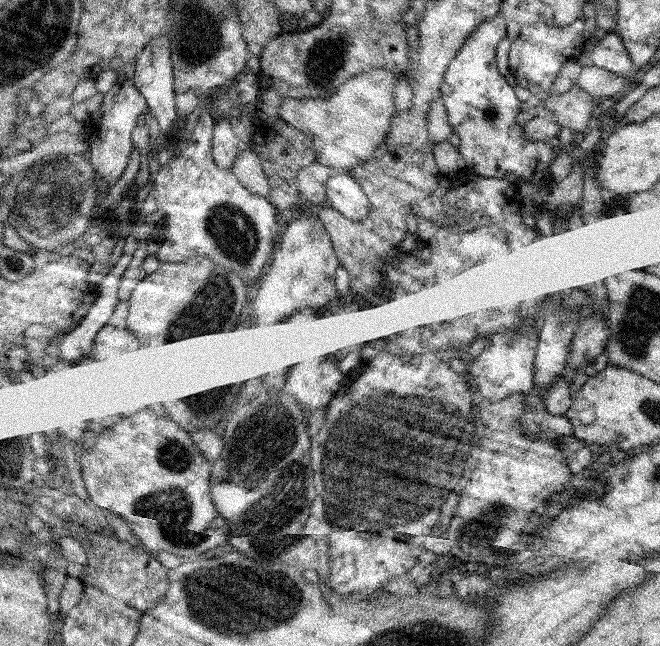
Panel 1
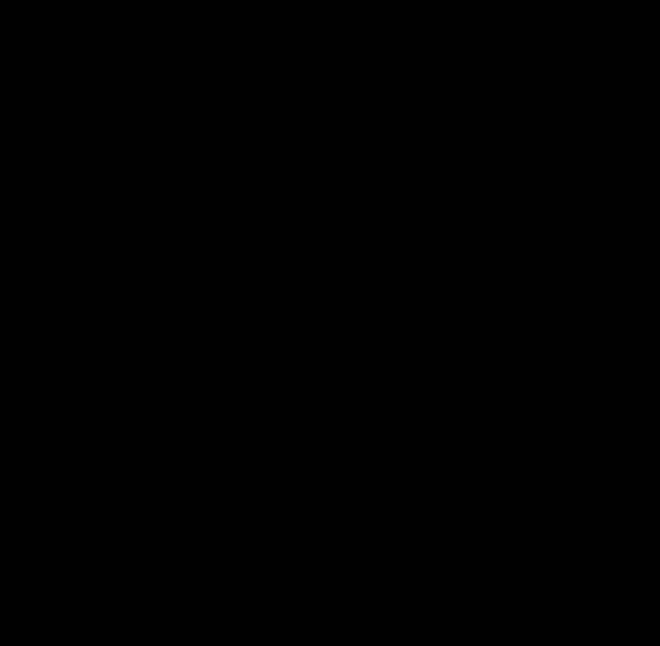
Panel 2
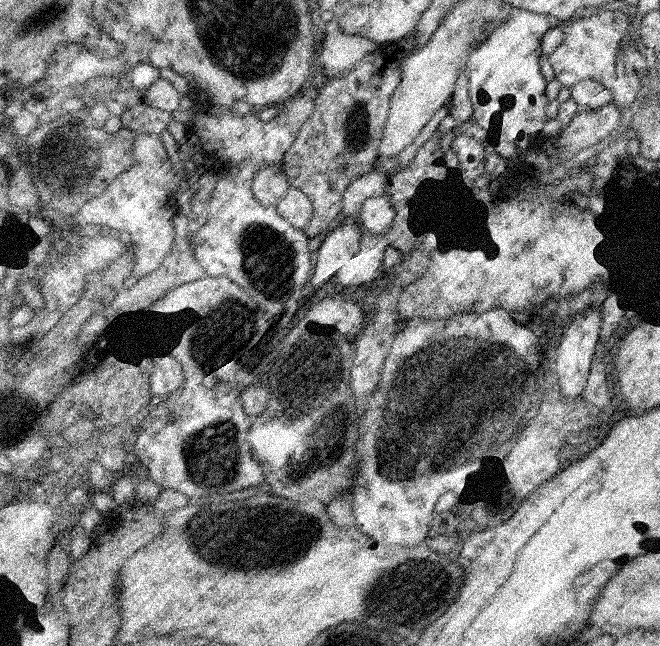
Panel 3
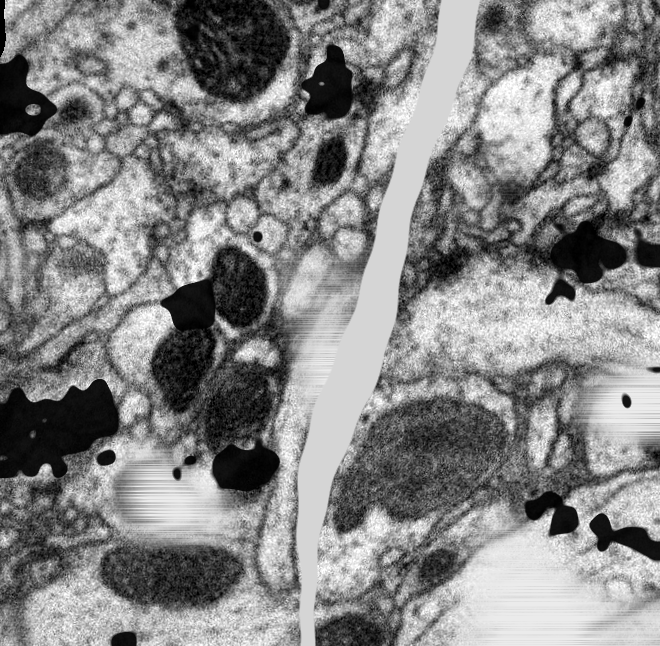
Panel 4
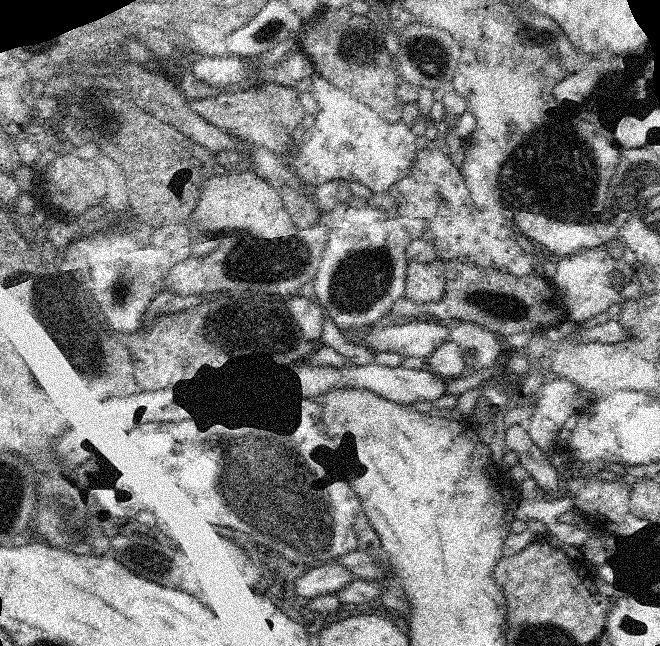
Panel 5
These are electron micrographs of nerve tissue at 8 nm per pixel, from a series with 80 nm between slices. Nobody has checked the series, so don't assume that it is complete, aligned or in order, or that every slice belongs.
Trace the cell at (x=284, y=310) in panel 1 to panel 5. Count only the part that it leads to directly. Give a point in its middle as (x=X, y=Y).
(x=420, y=340)

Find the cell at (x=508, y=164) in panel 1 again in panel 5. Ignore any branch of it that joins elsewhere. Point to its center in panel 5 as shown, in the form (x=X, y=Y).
(x=632, y=430)

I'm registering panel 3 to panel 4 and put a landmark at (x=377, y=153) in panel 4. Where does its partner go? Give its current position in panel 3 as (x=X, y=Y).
(x=401, y=125)

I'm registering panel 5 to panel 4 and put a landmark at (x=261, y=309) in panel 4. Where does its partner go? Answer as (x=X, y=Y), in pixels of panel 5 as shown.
(x=352, y=310)

